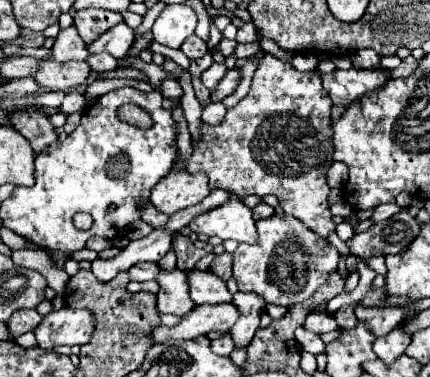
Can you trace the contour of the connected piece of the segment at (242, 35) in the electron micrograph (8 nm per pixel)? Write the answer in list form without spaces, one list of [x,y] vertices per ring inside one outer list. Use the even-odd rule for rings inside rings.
[[[245,23],[237,31],[237,43],[255,43],[257,41],[257,29],[253,23]]]

